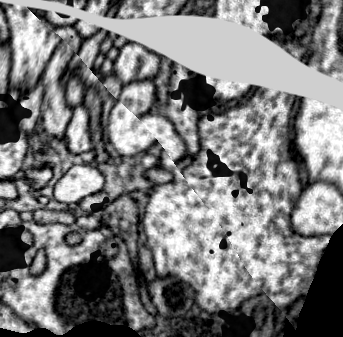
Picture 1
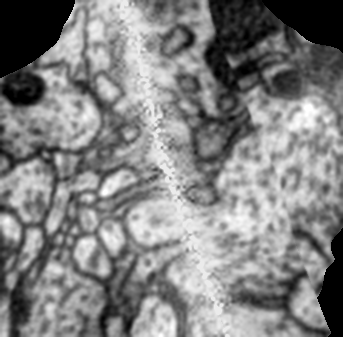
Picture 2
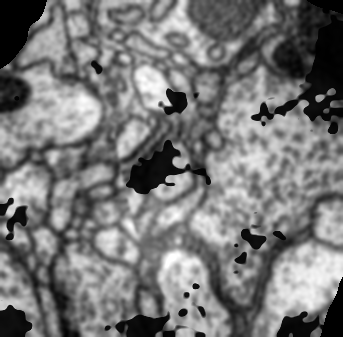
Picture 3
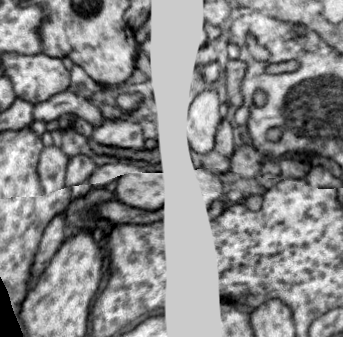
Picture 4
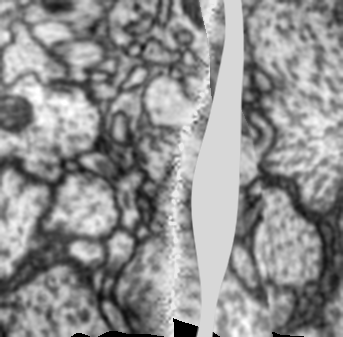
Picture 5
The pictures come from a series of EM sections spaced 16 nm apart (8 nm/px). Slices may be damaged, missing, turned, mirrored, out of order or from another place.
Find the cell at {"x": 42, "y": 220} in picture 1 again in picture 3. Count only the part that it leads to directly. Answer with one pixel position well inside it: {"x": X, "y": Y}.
{"x": 133, "y": 42}

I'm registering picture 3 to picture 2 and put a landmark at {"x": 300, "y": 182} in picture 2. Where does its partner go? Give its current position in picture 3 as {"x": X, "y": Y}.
{"x": 328, "y": 154}

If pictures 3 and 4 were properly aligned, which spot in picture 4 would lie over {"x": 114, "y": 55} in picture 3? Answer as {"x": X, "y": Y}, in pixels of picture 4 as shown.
{"x": 211, "y": 61}

